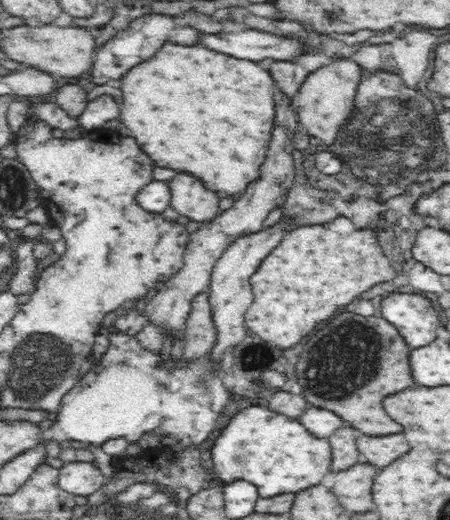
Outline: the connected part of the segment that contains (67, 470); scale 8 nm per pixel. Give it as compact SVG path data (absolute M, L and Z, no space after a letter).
M68 462L59 469L58 486L76 496L90 496L105 484L106 478L92 462Z

